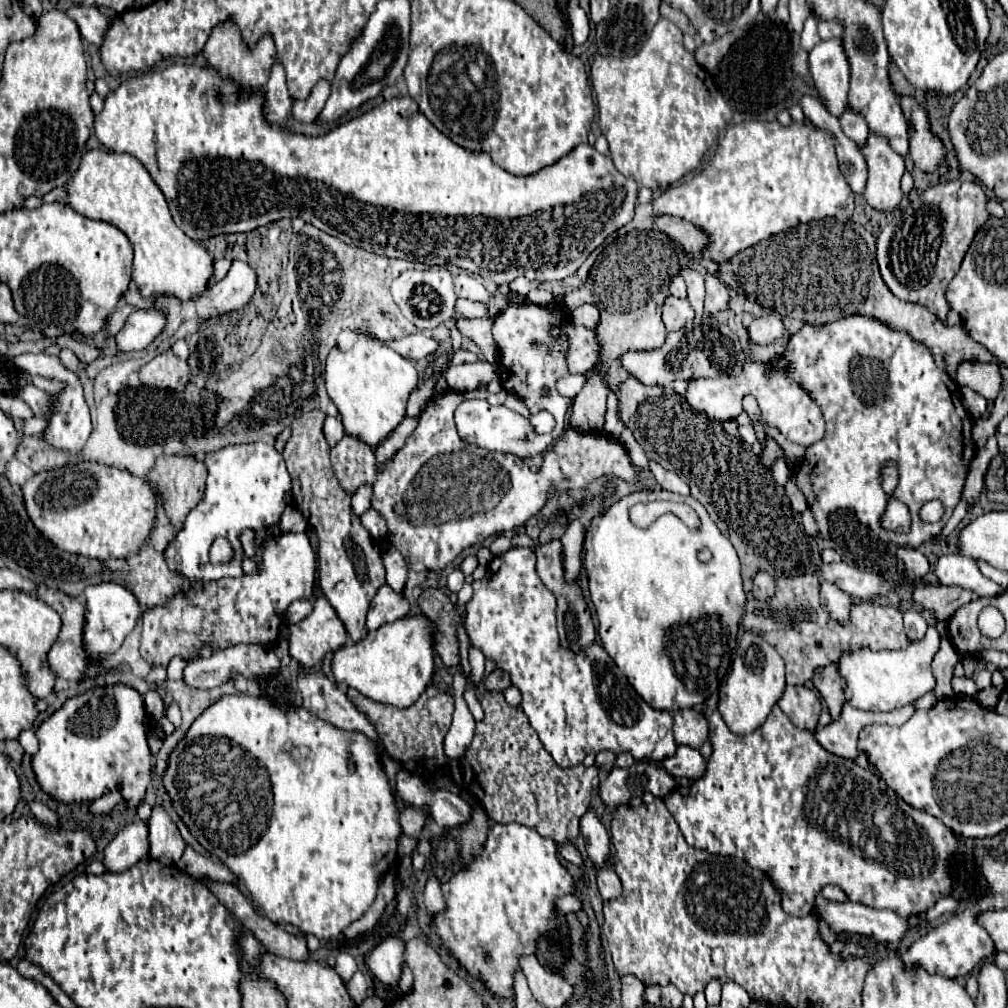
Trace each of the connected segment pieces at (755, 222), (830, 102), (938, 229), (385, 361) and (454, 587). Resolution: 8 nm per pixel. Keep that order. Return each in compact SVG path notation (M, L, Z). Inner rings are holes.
M743 121L725 131L713 159L699 175L663 191L653 201L653 209L659 217L675 215L705 229L715 239L715 245L709 245L703 255L709 261L721 263L729 261L735 253L753 247L763 239L769 239L775 233L797 227L799 223L825 217L847 221L853 215L853 197L855 195L851 187L845 183L845 175L841 175L841 169L837 167L833 141L825 131L813 129L807 123L793 123L791 127L783 127L777 121Z
M833 37L815 45L809 53L809 67L819 95L829 113L841 117L847 107L847 91L851 67L841 37Z
M949 181L923 191L917 201L909 203L903 209L893 211L893 219L883 227L883 231L877 237L877 263L881 269L881 277L885 285L891 289L891 293L901 301L911 301L927 307L939 321L945 321L949 313L945 289L953 275L959 271L963 255L967 253L977 229L989 219L985 203L987 197L977 183Z
M361 335L349 351L335 347L327 357L325 385L331 401L339 409L345 433L367 443L369 447L379 447L405 419L407 399L417 383L419 375L411 359L403 359L369 335Z
M455 569L455 571L447 577L447 587L449 587L449 591L453 591L453 593L459 593L459 589L463 587L463 583L465 583L465 575L463 575L459 569Z

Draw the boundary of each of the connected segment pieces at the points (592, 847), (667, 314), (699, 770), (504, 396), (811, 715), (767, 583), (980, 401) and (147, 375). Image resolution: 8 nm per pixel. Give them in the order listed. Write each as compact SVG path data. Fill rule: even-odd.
M593 809L581 817L581 835L585 839L585 849L587 849L591 863L595 867L603 867L605 861L609 859L611 839Z
M667 297L665 305L663 305L663 323L667 327L667 331L677 331L681 329L687 321L691 321L695 317L691 305L685 299L677 299L677 297Z
M679 745L675 755L661 761L661 767L665 767L665 771L669 771L671 777L699 779L705 773L705 759L697 749Z
M479 387L477 391L471 391L471 397L477 397L477 399L487 399L487 401L493 401L493 403L499 403L499 405L505 405L509 409L513 409L513 411L517 411L517 413L529 418L530 412L525 407L525 403L521 403L521 399L517 399L513 393L507 393L507 391L501 391L499 395L491 395L485 387Z
M787 685L783 697L777 703L781 711L791 719L797 729L805 729L815 733L819 715L821 715L821 701L815 691L803 685Z
M759 571L753 579L753 597L765 601L771 599L773 595L775 595L775 579L769 573Z
M975 391L963 393L963 405L965 405L965 409L967 409L975 419L981 417L981 415L985 415L985 411L987 411L987 399L981 397L981 395L977 395Z
M171 349L157 355L153 361L139 369L139 379L143 385L157 389L183 391L191 381L191 367L187 361L181 361Z

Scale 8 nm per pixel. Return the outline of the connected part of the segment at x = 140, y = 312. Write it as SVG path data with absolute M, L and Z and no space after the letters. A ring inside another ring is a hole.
M161 307L135 309L127 319L123 331L115 337L119 351L145 349L167 325L165 311Z

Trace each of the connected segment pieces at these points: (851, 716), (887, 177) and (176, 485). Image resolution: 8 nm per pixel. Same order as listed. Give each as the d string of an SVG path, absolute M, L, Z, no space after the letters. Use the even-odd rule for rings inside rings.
M923 695L917 699L917 703L911 703L909 707L901 707L897 711L887 713L873 713L873 711L861 711L845 703L843 713L837 721L831 721L827 727L819 727L815 733L815 739L833 755L845 757L845 759L857 759L857 735L865 725L871 723L887 723L887 725L901 725L905 723L915 709L929 709L937 703L935 695Z
M869 135L861 153L869 167L865 199L873 209L891 213L903 199L901 177L905 173L905 161L889 147L885 137L877 135Z
M159 455L155 459L155 465L149 469L147 477L157 487L159 495L161 495L161 503L165 507L165 515L179 529L183 525L187 513L203 499L205 479L207 479L205 463L201 459L191 457L191 455Z

